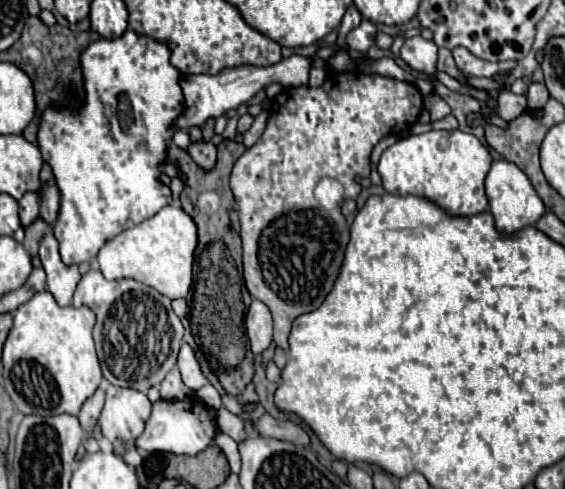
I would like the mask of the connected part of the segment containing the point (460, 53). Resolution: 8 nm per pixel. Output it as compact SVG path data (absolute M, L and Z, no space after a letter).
M456 47L452 51L456 67L460 69L460 73L464 73L466 77L494 77L500 71L508 71L516 67L516 61L504 61L504 63L490 63L490 61L482 61L478 57L474 57L468 49L464 47Z

